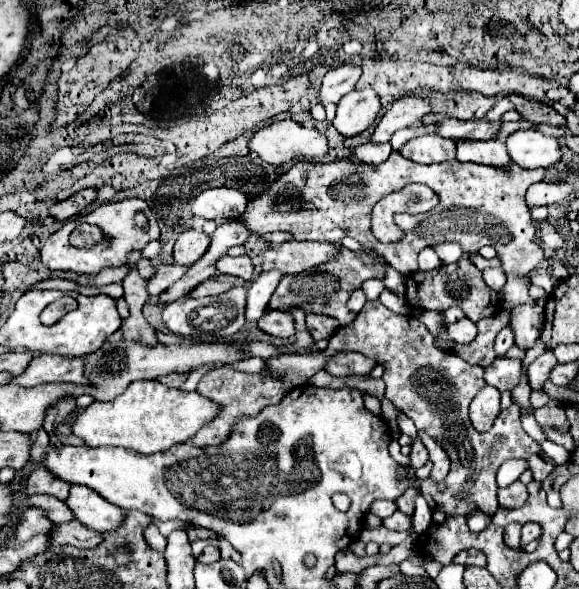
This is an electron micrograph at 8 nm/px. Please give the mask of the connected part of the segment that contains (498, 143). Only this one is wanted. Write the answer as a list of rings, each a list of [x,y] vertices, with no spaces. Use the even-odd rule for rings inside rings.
[[[458,140],[456,148],[456,158],[460,162],[476,162],[492,168],[512,166],[504,140]]]

